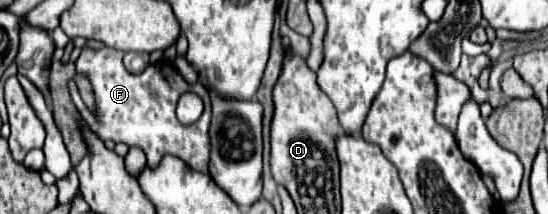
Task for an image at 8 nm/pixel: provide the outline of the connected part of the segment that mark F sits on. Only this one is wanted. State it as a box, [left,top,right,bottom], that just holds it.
[69,46,211,174]

